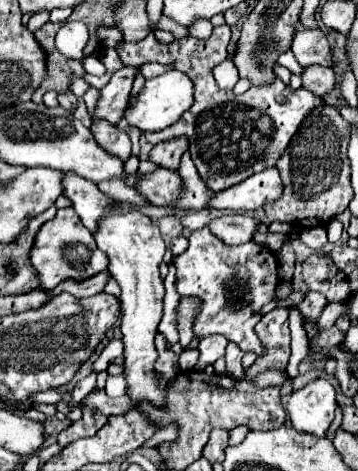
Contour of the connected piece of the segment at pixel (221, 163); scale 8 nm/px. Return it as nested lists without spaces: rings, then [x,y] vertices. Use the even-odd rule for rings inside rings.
[[[225,24],[225,26],[213,28],[213,34],[207,40],[197,40],[189,36],[165,46],[165,44],[159,44],[153,34],[149,34],[141,42],[135,42],[135,44],[123,42],[117,48],[125,66],[139,68],[145,62],[159,62],[159,64],[179,68],[179,72],[191,78],[195,86],[195,104],[191,106],[191,110],[187,110],[187,114],[183,114],[183,118],[177,124],[161,132],[149,132],[145,136],[147,136],[147,142],[151,144],[185,136],[189,140],[189,152],[197,166],[197,172],[207,182],[207,188],[213,192],[235,186],[245,178],[249,178],[251,174],[271,168],[279,160],[279,156],[285,152],[289,140],[295,136],[305,116],[313,108],[323,104],[321,96],[315,96],[303,88],[291,90],[279,78],[275,78],[267,86],[251,88],[241,96],[217,88],[217,82],[213,78],[213,68],[226,60],[229,36],[231,32],[229,32],[229,26]]]

